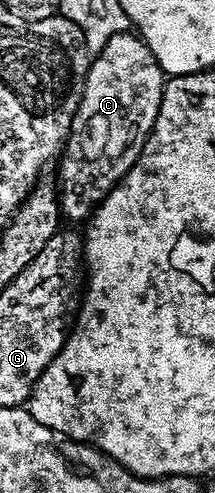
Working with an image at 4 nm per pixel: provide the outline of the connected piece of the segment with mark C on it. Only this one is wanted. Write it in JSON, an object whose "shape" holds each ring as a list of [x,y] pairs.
{"shape":[[[132,31],[114,35],[100,53],[91,58],[83,89],[79,90],[78,111],[72,120],[72,127],[62,149],[64,166],[60,169],[58,200],[60,212],[72,221],[87,222],[93,209],[106,199],[106,195],[134,167],[142,155],[142,147],[152,134],[154,123],[164,94],[166,74],[154,59],[150,47]]]}

